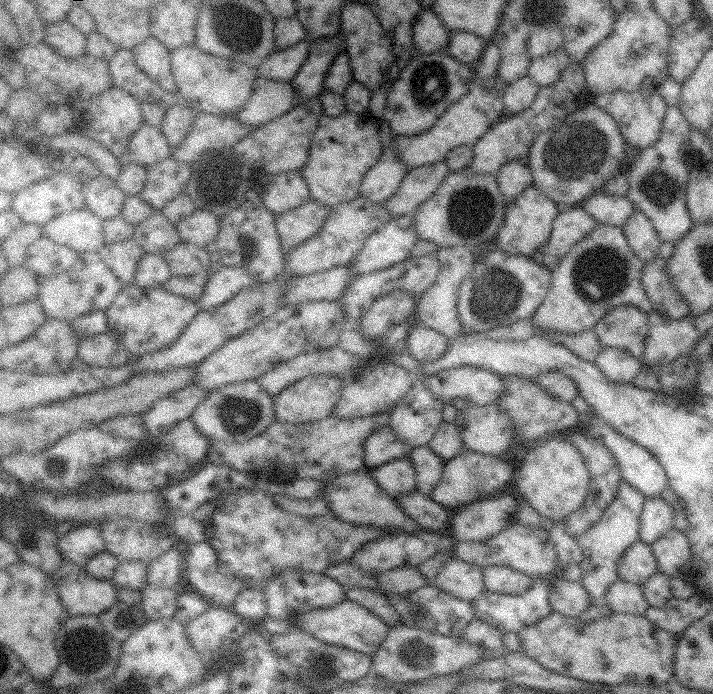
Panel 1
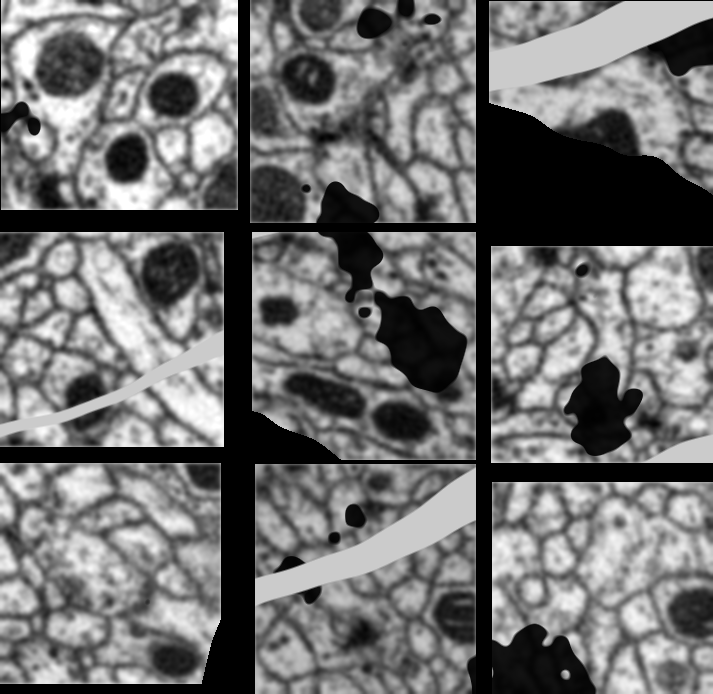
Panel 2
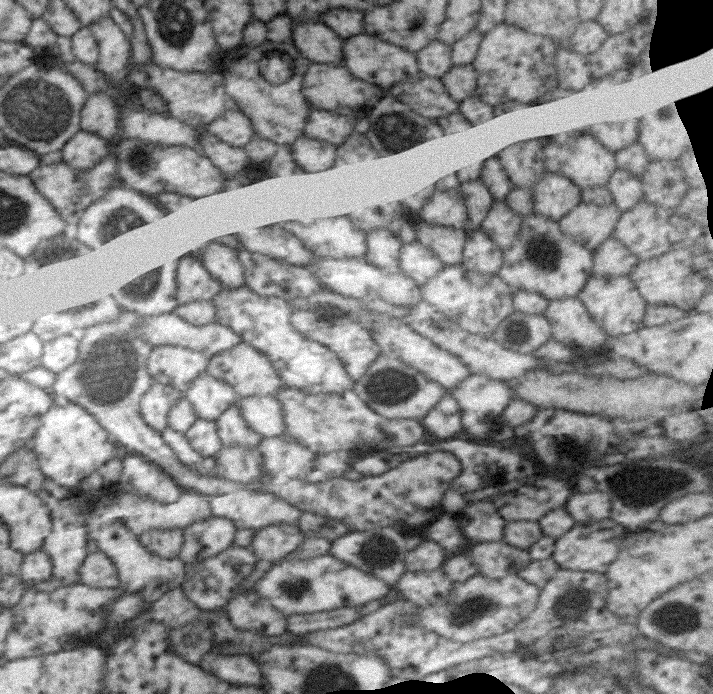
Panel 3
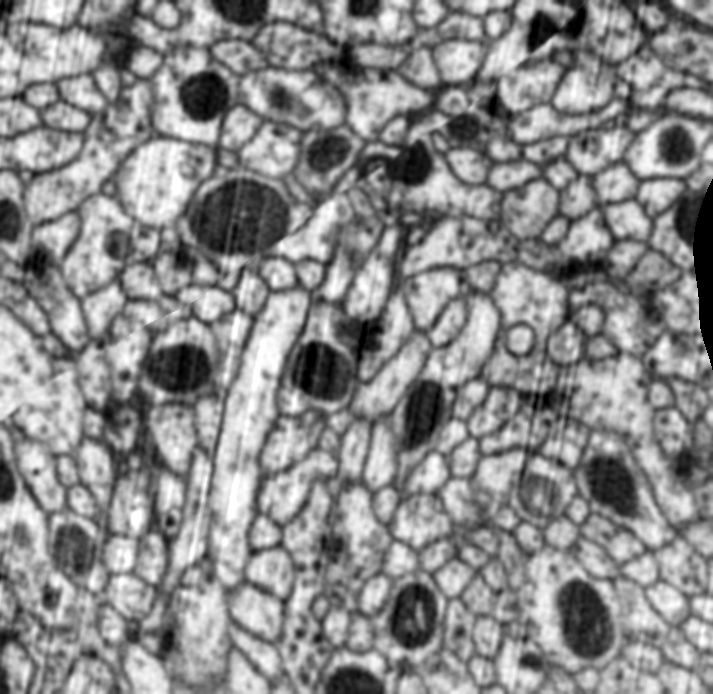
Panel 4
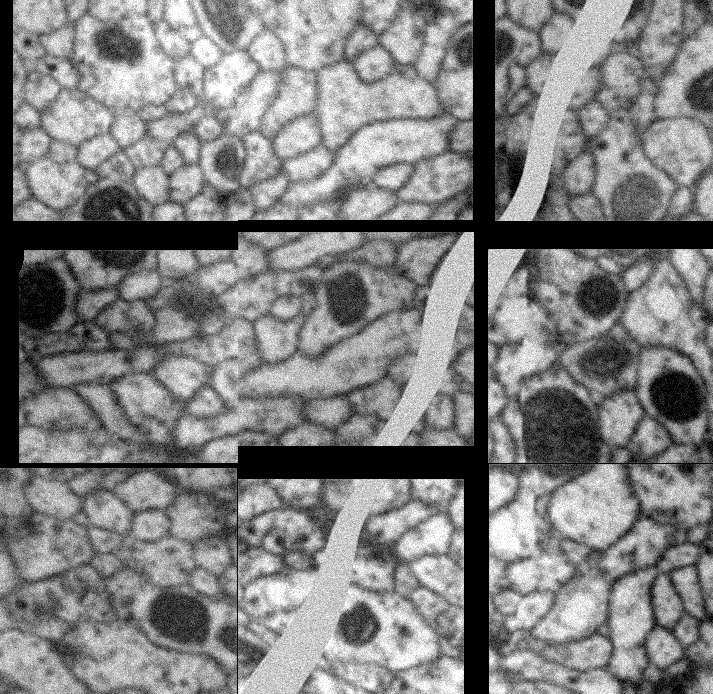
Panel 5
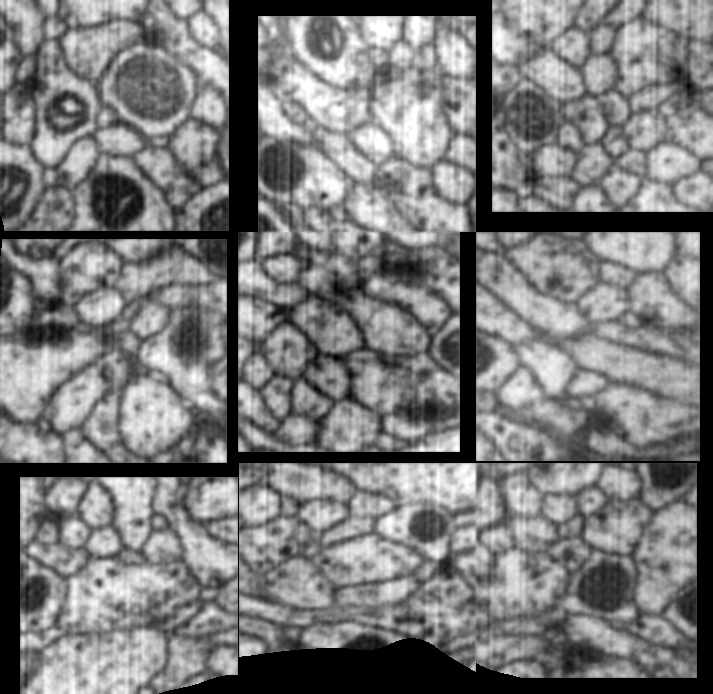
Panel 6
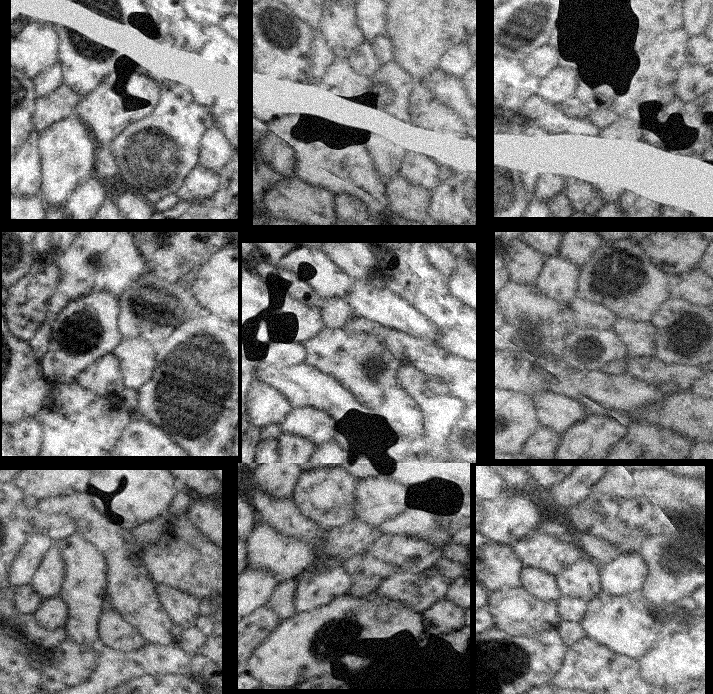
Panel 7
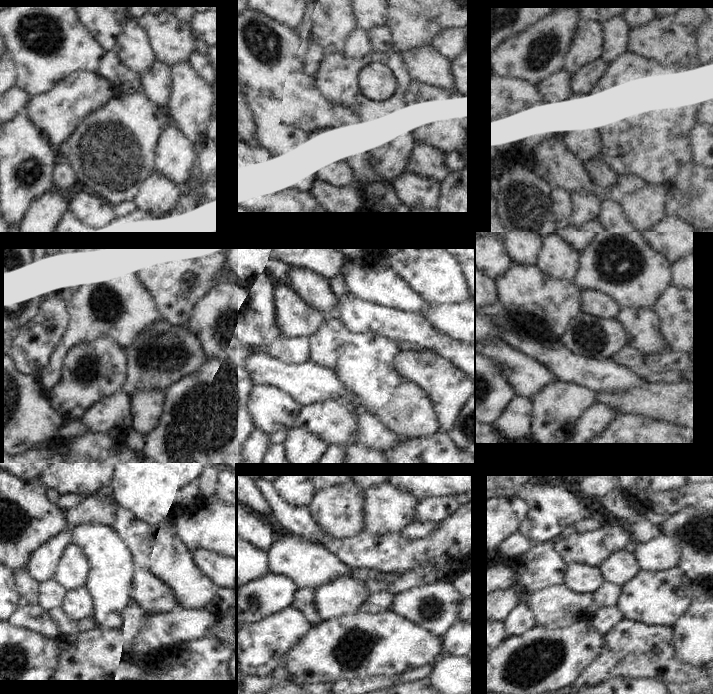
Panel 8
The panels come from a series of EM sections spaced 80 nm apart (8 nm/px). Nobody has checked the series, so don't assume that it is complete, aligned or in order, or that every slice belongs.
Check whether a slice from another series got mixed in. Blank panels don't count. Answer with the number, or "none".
none

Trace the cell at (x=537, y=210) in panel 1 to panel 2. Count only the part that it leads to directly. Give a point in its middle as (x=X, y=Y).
(x=350, y=37)

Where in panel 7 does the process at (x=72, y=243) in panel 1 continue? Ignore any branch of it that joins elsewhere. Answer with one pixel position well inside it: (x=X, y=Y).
(x=639, y=208)

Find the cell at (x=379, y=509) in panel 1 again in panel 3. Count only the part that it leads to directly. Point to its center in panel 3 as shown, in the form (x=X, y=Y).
(x=286, y=461)

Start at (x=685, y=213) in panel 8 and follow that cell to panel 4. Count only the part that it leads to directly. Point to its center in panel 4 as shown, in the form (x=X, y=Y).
(x=520, y=667)

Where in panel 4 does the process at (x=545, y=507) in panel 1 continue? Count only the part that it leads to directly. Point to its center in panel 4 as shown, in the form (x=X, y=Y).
(x=157, y=182)

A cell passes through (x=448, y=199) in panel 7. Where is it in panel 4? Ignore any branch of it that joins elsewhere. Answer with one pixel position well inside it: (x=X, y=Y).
(x=463, y=460)

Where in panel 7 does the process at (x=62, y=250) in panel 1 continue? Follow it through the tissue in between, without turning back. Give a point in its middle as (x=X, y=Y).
(x=672, y=253)

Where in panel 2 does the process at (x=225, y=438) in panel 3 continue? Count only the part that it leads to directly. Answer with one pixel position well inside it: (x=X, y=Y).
(x=85, y=337)

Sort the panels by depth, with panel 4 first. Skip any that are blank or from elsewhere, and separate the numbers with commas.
4, 2, 5, 7, 8, 3, 6, 1

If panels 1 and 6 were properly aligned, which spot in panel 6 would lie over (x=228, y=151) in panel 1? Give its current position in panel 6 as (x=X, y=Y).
(x=520, y=81)

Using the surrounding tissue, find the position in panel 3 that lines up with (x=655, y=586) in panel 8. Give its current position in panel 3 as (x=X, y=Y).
(x=591, y=536)

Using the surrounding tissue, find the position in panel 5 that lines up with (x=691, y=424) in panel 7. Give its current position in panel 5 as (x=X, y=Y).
(x=24, y=389)

